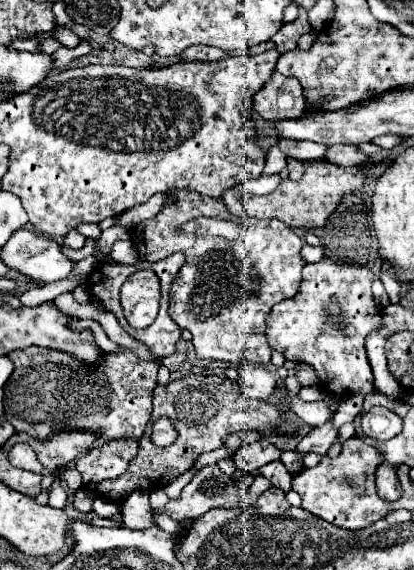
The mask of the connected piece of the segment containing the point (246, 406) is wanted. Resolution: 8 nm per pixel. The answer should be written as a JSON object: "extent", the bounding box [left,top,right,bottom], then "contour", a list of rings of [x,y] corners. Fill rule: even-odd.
{"extent":[96,374,288,502],"contour":[[[188,374],[188,376],[182,376],[182,378],[172,380],[168,384],[158,384],[154,388],[154,394],[152,394],[152,404],[154,404],[152,418],[148,422],[144,436],[140,438],[138,454],[130,460],[128,470],[122,476],[108,480],[108,482],[100,482],[96,486],[96,490],[106,500],[122,502],[136,490],[150,492],[150,490],[164,488],[170,484],[170,480],[174,480],[176,476],[180,476],[182,472],[192,468],[200,454],[210,452],[214,448],[220,448],[230,434],[242,432],[242,430],[266,432],[266,428],[274,428],[274,424],[288,420],[284,410],[280,410],[276,406],[268,406],[266,402],[246,398],[238,390],[238,382],[232,382],[232,380],[222,378],[222,376]],[[162,416],[170,418],[170,422],[174,424],[174,428],[178,432],[176,442],[172,446],[166,446],[166,448],[156,446],[150,438],[154,422]]]}

